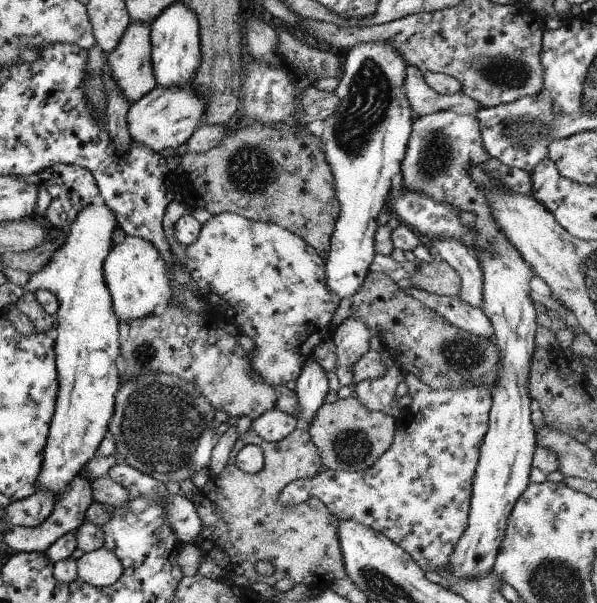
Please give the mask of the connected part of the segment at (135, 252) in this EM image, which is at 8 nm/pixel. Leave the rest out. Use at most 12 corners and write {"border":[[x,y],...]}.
{"border":[[125,234],[102,271],[120,325],[170,303],[167,267]]}

